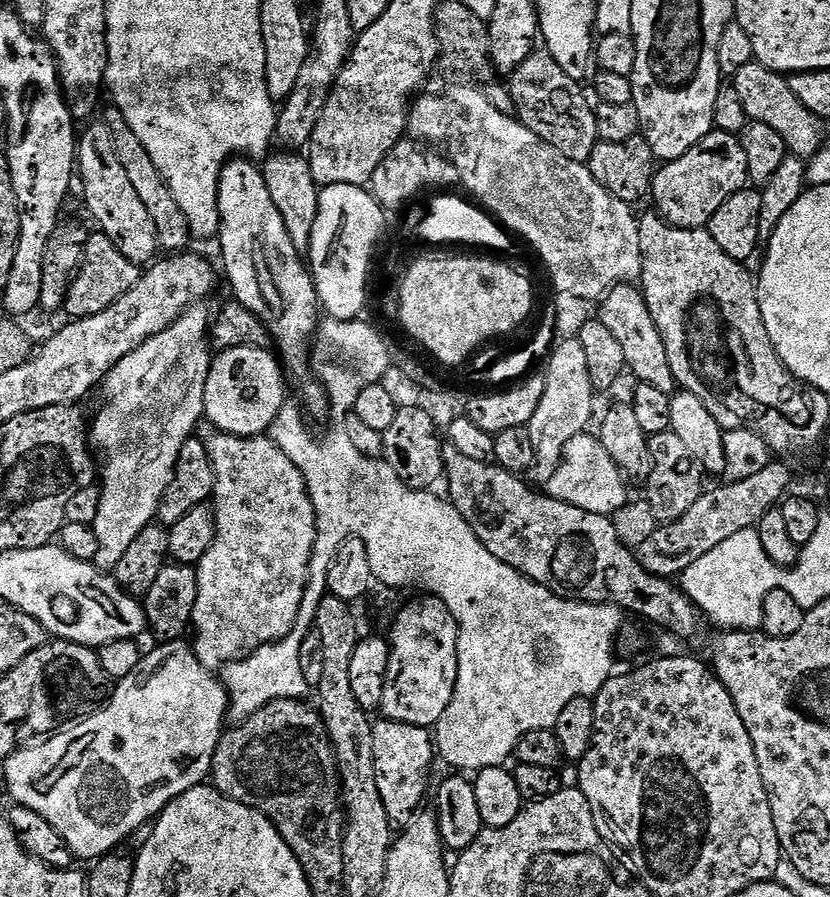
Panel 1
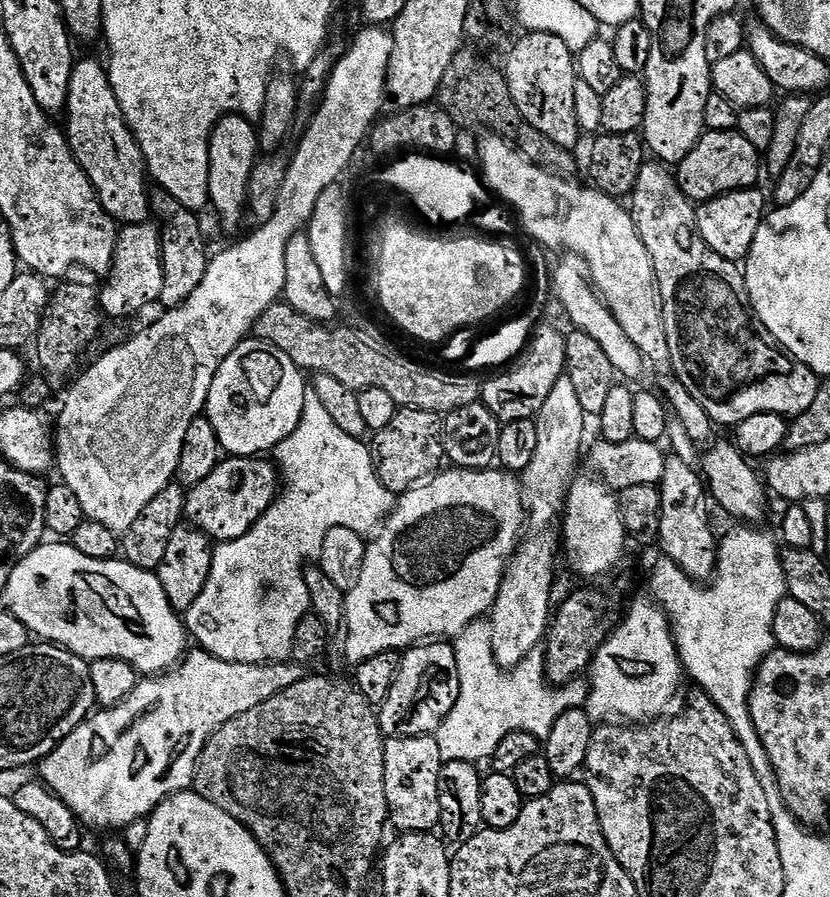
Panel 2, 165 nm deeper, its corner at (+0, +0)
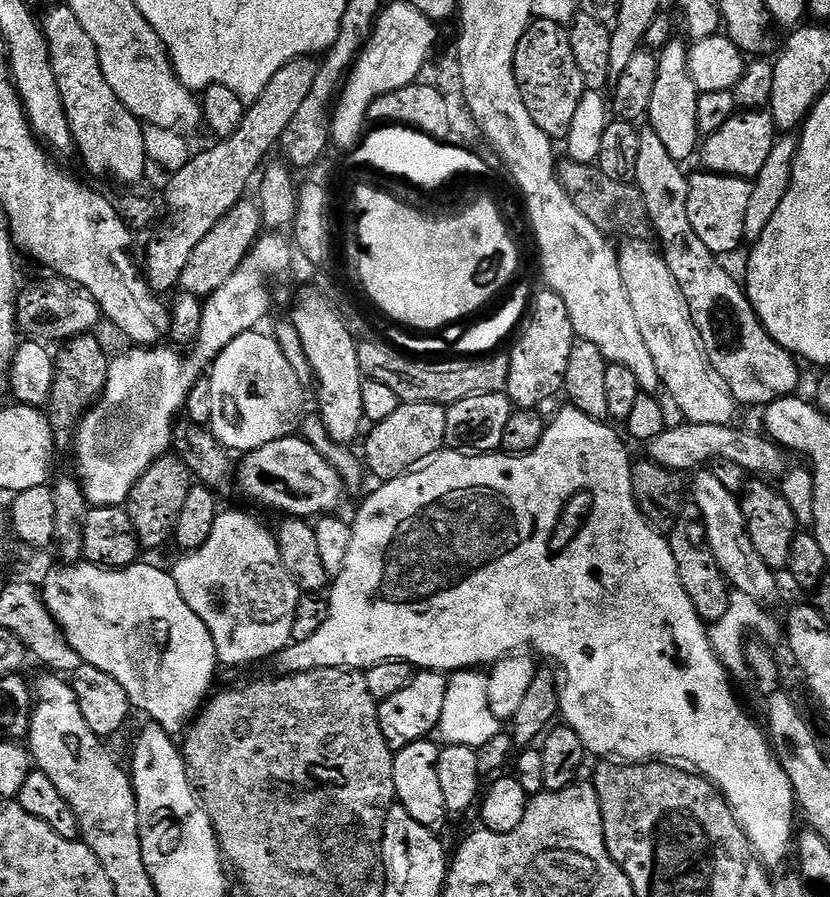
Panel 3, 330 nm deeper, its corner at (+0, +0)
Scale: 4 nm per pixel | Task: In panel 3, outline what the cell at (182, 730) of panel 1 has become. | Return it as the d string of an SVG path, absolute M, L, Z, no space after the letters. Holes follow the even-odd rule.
M564 406L545 427L542 442L538 442L536 449L524 456L469 454L444 450L406 475L383 481L379 485L380 489L370 493L368 501L357 510L356 520L351 521L350 551L346 553L346 567L336 575L327 593L326 623L318 629L318 634L305 640L297 640L283 648L274 657L274 664L280 667L277 669L281 673L287 674L315 668L367 670L378 662L405 660L416 670L451 674L483 669L504 656L519 653L521 650L531 650L537 657L549 656L553 665L560 664L559 671L562 673L559 715L562 720L564 716L563 723L574 729L578 738L582 738L585 749L591 755L593 752L594 755L600 756L596 758L688 756L689 762L696 764L694 768L697 773L712 772L711 779L718 782L721 795L734 807L740 829L748 836L756 855L760 857L765 868L775 870L787 858L788 852L790 856L794 848L796 816L798 820L794 786L786 776L786 770L780 765L780 759L776 756L776 749L769 740L767 731L761 725L759 728L755 718L740 705L740 700L732 689L733 677L729 676L728 669L712 649L709 625L705 624L698 610L694 610L694 602L690 602L690 594L686 594L682 578L678 578L678 562L674 562L674 550L670 550L668 536L657 532L640 512L632 493L633 461L628 460L628 452L624 449L619 434L611 426L613 427L611 423L604 420L595 420L582 414L582 410Z

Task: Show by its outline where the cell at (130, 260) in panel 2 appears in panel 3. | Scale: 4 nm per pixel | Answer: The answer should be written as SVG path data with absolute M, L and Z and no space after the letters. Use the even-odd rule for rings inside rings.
M300 56L297 60L286 62L286 66L270 78L266 90L258 94L253 104L247 105L247 112L234 134L217 139L213 148L197 156L196 153L189 155L186 166L167 177L164 200L172 213L168 216L168 225L149 242L144 260L142 256L142 272L153 292L165 294L177 291L182 270L186 270L186 262L190 262L190 254L194 254L194 246L198 246L198 242L202 242L202 238L206 238L206 234L222 222L224 215L236 203L245 199L248 183L251 180L253 183L262 165L271 157L268 155L277 151L286 126L290 126L294 113L310 94L318 67L317 61L314 61L312 56Z

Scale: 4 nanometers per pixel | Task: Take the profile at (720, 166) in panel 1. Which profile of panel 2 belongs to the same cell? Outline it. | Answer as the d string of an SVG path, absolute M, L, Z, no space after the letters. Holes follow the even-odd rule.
M735 130L730 132L705 131L700 141L686 154L686 158L675 169L676 181L680 184L682 194L693 202L703 202L718 198L727 192L737 192L743 188L757 187L762 176L762 153L742 134Z

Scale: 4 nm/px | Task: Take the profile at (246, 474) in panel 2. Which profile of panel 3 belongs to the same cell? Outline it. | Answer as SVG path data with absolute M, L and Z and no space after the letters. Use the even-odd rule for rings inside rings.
M293 434L286 438L278 438L278 442L266 442L266 446L258 446L253 452L243 453L241 462L234 472L236 488L248 500L261 504L264 508L273 508L276 512L284 512L288 518L319 518L337 511L336 507L344 500L346 485L338 470L325 456L303 435Z

